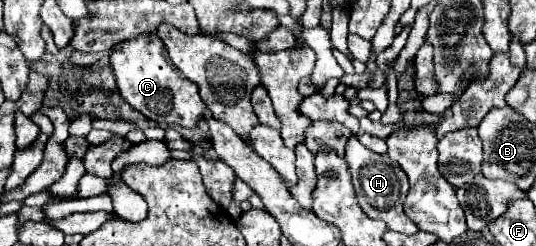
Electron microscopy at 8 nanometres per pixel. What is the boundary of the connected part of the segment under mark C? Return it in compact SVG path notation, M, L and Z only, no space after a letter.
M141 34L111 48L111 68L121 96L149 120L161 126L179 124L185 128L197 126L203 118L205 104L199 96L197 84L187 80L169 60L167 48L157 34Z

